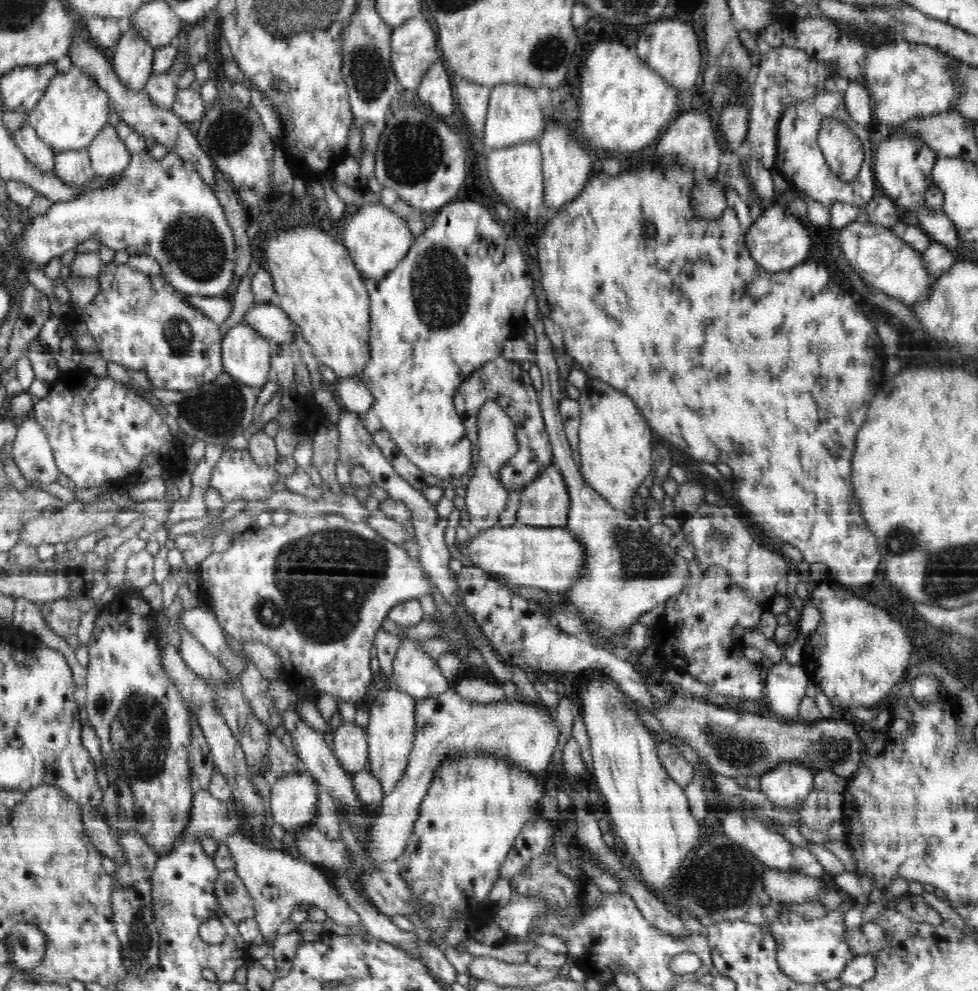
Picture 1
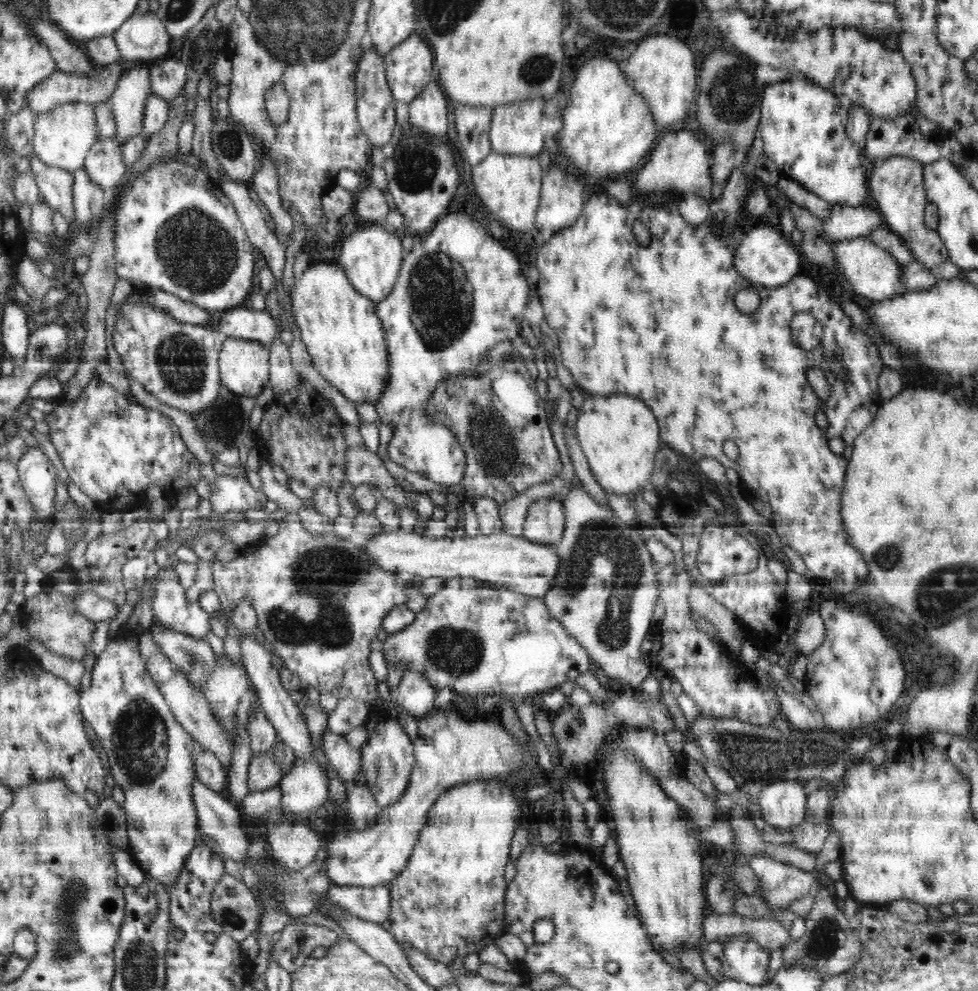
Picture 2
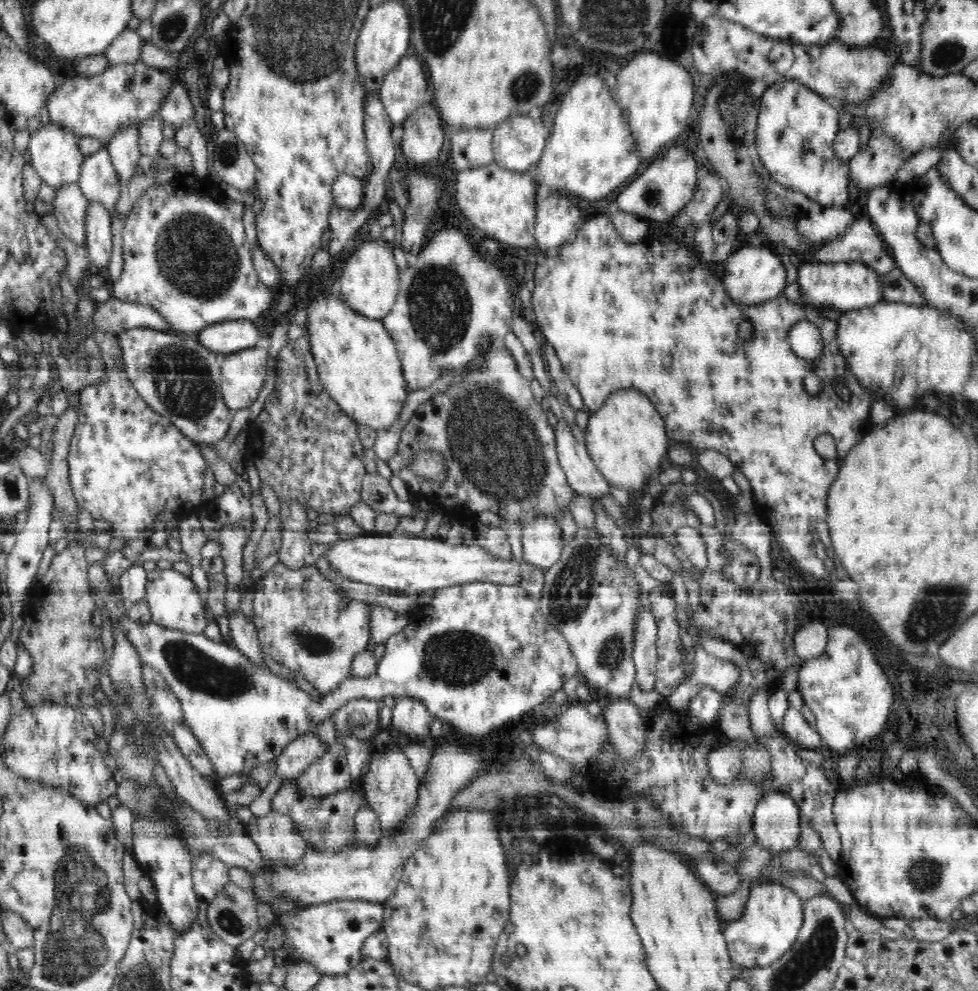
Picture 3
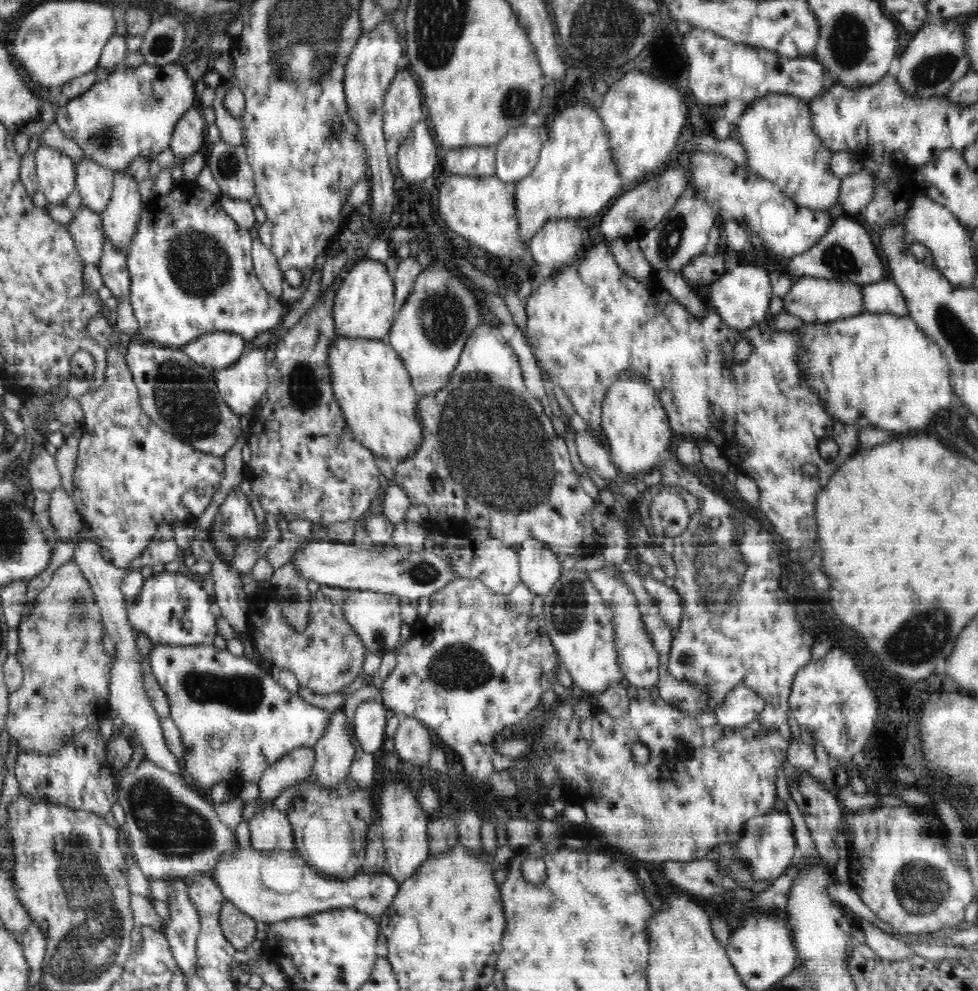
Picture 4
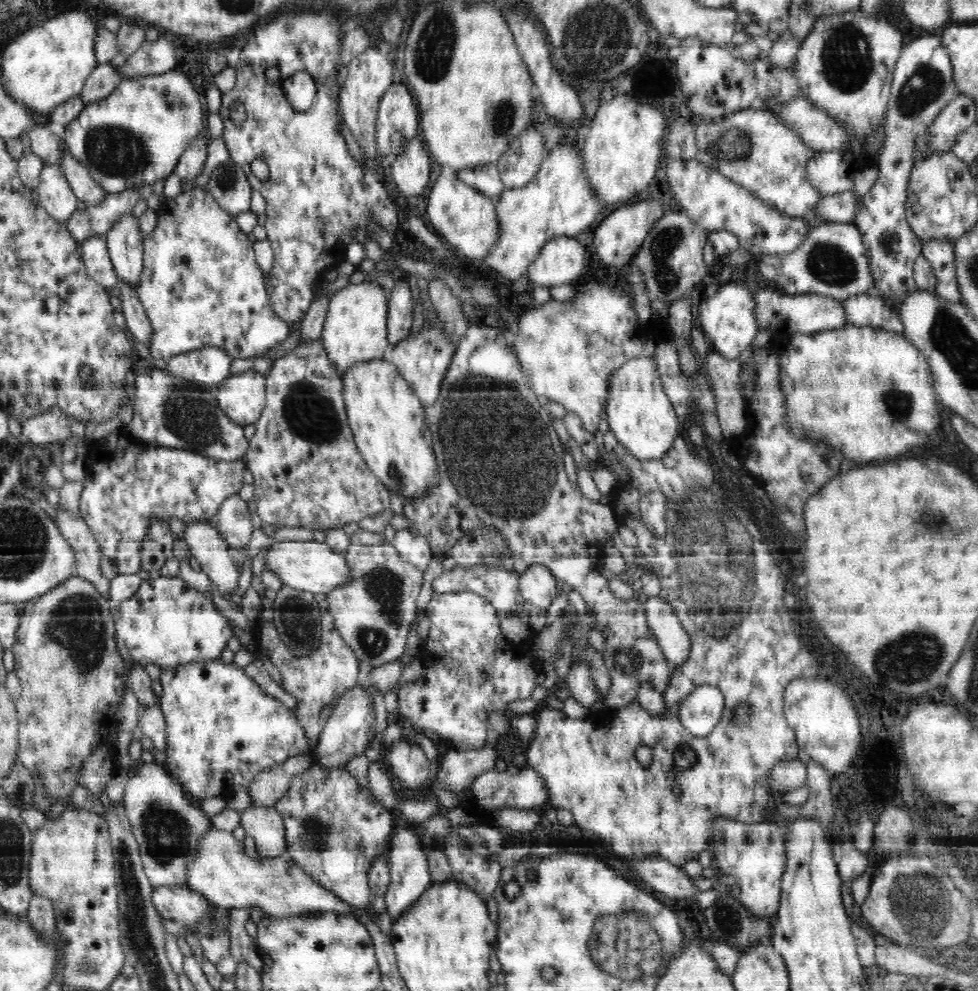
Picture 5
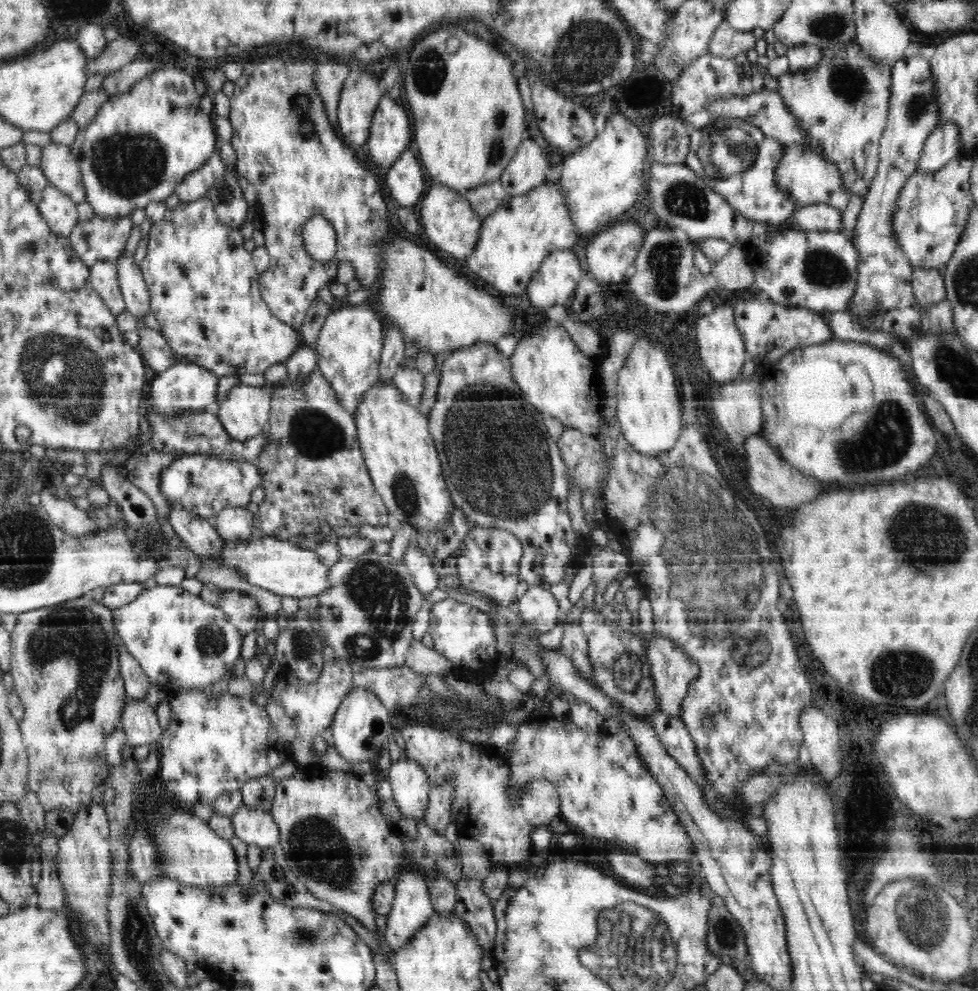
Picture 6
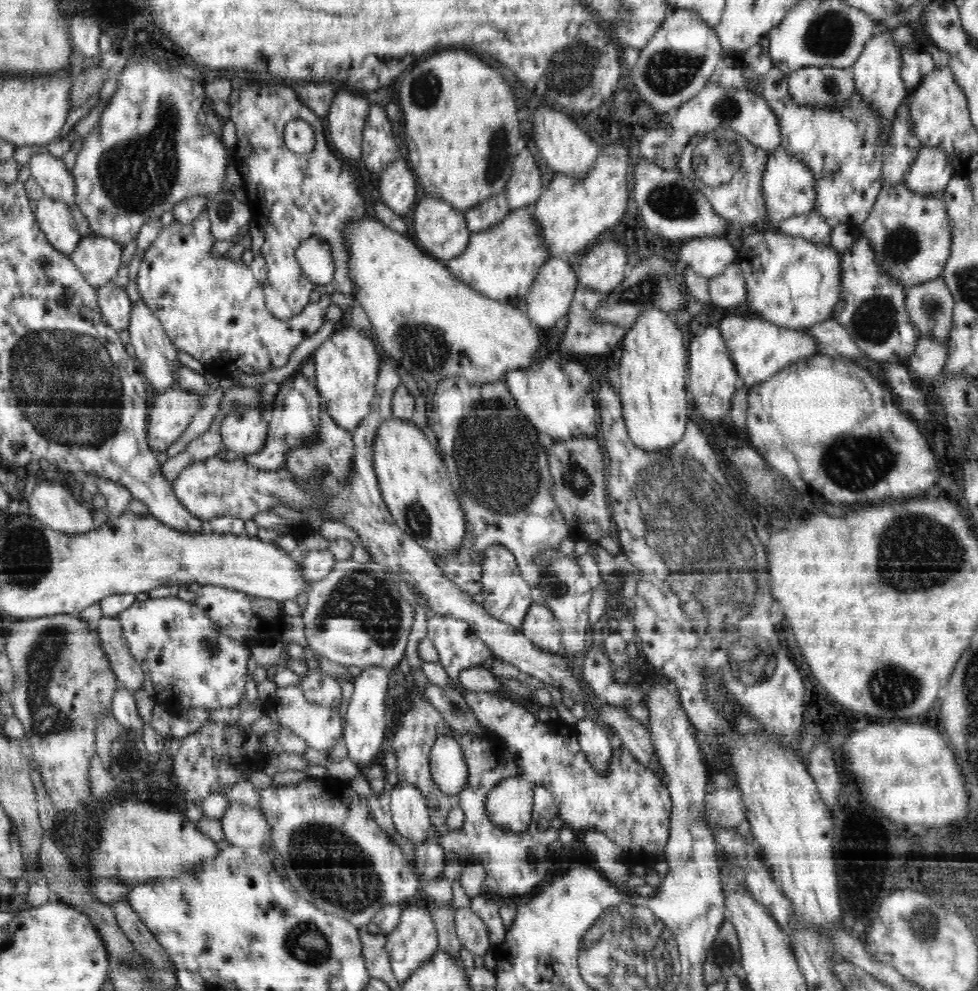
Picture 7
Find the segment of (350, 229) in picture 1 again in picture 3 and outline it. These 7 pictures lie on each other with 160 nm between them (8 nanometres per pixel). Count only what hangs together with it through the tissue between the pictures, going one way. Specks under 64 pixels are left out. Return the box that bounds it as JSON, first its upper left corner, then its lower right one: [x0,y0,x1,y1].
[334,241,399,320]

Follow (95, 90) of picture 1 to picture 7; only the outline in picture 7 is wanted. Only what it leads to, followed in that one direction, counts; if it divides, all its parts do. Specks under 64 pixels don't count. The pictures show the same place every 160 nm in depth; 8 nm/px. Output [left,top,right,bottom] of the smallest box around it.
[35,196,81,256]

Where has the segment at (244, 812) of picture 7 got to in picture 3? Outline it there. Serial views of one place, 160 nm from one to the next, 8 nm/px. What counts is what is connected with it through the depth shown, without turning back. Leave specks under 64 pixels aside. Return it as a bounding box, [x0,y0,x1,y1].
[248,811,310,866]

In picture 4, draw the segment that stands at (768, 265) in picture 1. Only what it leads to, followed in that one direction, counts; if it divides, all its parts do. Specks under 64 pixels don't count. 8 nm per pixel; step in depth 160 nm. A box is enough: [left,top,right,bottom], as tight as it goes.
[708,264,772,332]

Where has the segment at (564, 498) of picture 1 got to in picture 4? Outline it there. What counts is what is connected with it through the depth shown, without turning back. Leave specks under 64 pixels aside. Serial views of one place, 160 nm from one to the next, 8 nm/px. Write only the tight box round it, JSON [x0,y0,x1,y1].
[517,538,561,595]

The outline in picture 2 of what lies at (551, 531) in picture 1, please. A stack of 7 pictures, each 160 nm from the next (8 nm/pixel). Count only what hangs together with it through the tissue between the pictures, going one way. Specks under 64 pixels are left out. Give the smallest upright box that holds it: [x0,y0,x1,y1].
[363,529,561,599]

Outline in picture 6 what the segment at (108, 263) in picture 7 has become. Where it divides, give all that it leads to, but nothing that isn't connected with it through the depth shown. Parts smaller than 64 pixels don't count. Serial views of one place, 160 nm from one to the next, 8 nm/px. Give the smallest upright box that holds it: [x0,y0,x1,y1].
[69,216,132,268]

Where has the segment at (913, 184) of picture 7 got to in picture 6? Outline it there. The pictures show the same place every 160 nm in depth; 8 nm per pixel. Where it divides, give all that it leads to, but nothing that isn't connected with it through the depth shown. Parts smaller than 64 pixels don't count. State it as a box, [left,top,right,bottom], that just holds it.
[917,123,959,174]

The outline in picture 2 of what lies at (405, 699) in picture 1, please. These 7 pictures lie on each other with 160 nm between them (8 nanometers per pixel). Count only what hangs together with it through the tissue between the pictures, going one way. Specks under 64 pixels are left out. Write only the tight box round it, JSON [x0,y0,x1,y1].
[361,716,415,808]

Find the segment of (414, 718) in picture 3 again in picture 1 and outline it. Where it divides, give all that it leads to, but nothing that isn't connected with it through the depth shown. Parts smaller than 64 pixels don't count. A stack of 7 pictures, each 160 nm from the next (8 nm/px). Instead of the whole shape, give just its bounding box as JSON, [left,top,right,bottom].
[391,638,452,702]

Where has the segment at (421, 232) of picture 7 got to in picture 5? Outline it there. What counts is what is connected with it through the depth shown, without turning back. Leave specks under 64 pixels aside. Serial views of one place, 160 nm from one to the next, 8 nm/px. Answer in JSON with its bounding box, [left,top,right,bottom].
[428,172,500,258]

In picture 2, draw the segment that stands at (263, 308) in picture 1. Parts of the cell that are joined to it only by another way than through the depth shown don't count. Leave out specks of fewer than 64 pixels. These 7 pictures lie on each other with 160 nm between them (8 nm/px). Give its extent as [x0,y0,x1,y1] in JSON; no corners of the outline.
[212,305,278,346]

